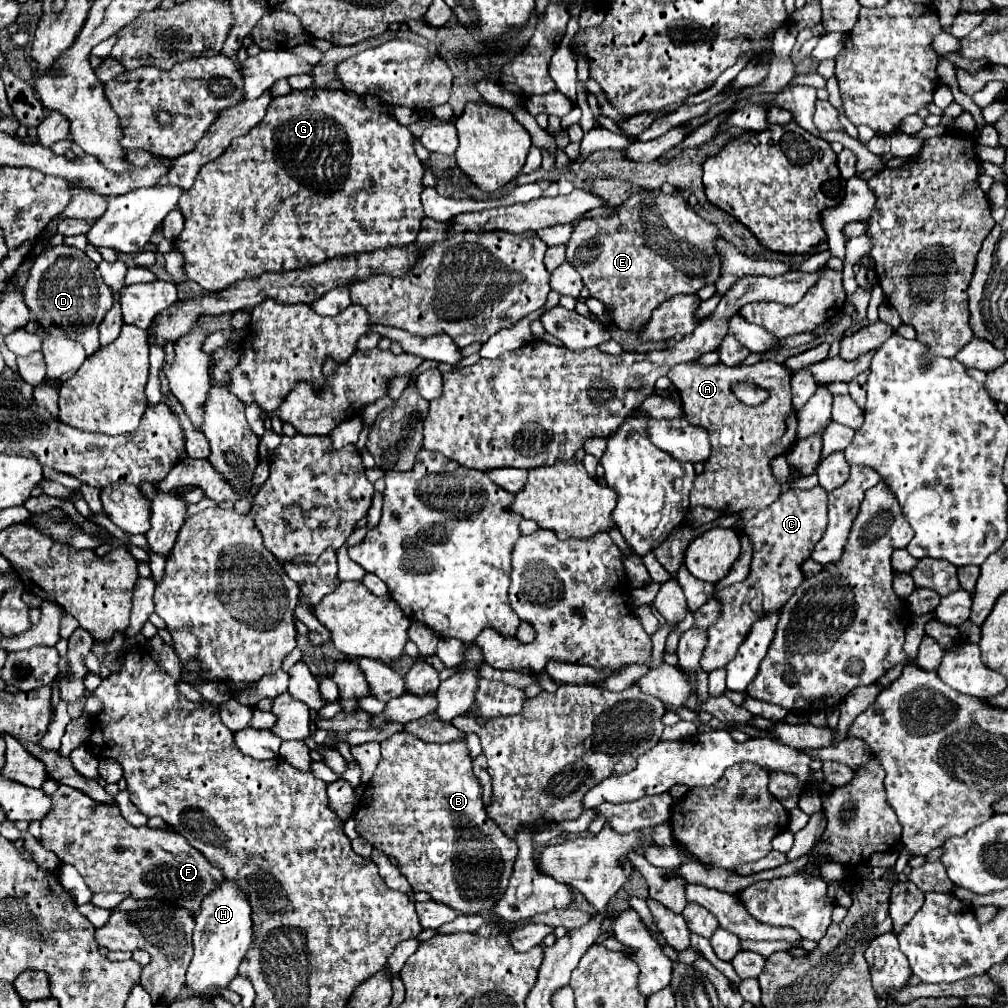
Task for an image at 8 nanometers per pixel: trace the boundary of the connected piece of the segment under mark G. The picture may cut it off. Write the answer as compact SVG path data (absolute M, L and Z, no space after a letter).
M329 88L291 90L285 96L273 98L273 104L269 104L265 120L261 120L257 128L251 128L249 134L233 140L233 144L229 144L229 148L217 160L211 160L199 170L193 188L179 198L181 200L179 208L185 216L185 228L181 232L181 240L177 238L175 244L179 246L181 242L187 278L211 292L221 292L221 288L229 288L229 284L235 284L237 280L245 280L249 276L261 276L265 272L289 272L307 268L309 264L319 264L333 256L351 256L353 252L373 252L373 248L413 244L421 228L421 218L425 216L421 206L421 192L423 192L421 178L423 178L423 164L413 150L413 134L405 126L401 126L391 114L369 110L363 98L353 96L347 90L329 90Z

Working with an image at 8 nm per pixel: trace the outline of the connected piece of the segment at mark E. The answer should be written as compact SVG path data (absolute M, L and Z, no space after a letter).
M675 190L671 196L665 196L665 194L659 194L659 192L639 192L639 194L633 194L629 200L625 200L619 208L619 212L615 216L609 216L609 218L583 218L575 230L573 230L573 236L571 240L567 242L567 262L581 274L583 278L583 284L589 288L591 296L601 300L603 304L607 304L611 310L613 310L613 324L617 324L619 328L623 330L639 330L649 318L651 318L651 310L657 308L663 300L675 296L675 294L693 294L697 292L701 286L705 284L715 284L715 280L719 278L719 270L721 270L721 264L719 264L719 256L713 248L713 238L719 236L719 230L715 224L703 220L701 216L697 216L689 206L687 206L687 200L683 198L681 190Z

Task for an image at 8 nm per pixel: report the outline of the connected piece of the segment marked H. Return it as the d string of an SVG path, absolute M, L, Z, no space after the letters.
M223 882L221 888L213 890L201 906L201 912L195 916L195 930L193 930L193 948L195 956L187 970L185 986L187 990L201 998L203 1004L213 1004L215 998L221 996L219 990L229 988L229 982L237 976L237 968L253 942L251 930L251 908L245 900L245 894L233 882Z

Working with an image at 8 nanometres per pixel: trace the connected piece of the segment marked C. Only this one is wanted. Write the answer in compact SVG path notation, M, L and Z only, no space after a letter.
M821 486L811 490L789 488L785 490L771 506L757 512L745 526L743 532L753 540L753 560L749 576L725 588L717 594L723 602L721 618L715 626L707 628L709 644L701 658L701 668L711 672L715 668L723 668L735 654L739 644L745 640L751 624L767 612L779 610L795 592L795 588L803 582L801 562L811 556L813 546L821 540L823 530L827 526L827 492Z

